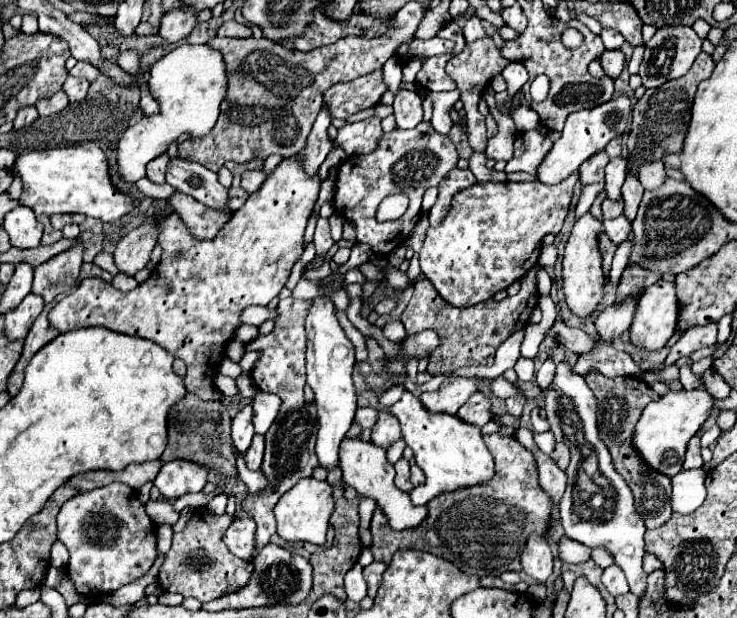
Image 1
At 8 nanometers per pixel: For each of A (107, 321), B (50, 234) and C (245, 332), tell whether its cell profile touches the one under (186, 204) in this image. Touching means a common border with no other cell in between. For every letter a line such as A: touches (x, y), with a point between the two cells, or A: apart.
A: touches (193, 234)
B: apart
C: apart

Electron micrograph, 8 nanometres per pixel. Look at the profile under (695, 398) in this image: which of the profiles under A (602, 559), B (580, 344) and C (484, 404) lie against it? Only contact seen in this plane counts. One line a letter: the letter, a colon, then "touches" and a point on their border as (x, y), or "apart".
A: apart
B: apart
C: apart

